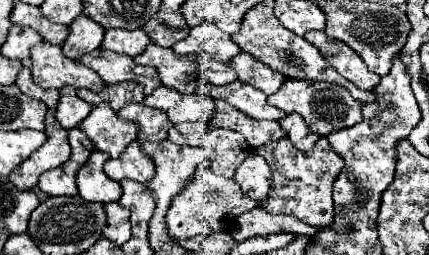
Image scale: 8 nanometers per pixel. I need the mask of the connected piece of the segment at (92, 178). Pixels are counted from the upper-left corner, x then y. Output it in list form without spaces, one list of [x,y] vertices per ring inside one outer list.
[[[96,149],[92,151],[90,159],[82,165],[82,169],[78,171],[78,191],[82,199],[110,203],[122,197],[120,183],[110,179],[102,169],[106,159],[110,159],[110,155]]]

